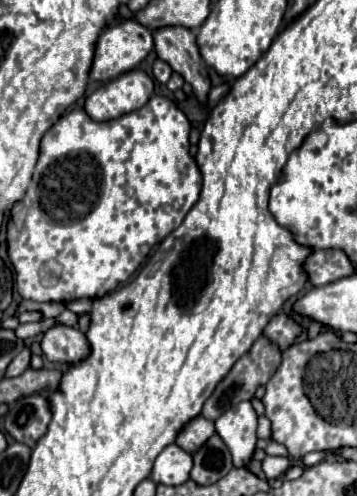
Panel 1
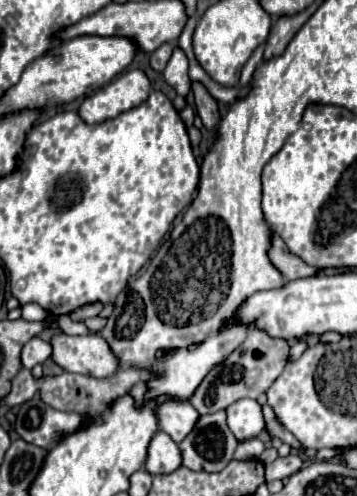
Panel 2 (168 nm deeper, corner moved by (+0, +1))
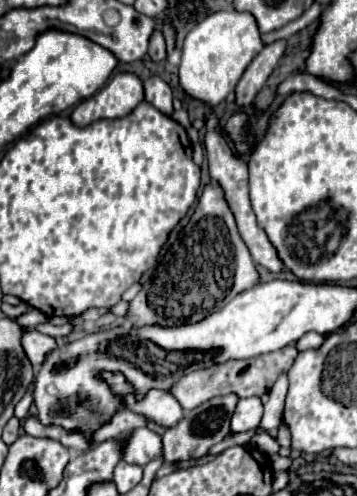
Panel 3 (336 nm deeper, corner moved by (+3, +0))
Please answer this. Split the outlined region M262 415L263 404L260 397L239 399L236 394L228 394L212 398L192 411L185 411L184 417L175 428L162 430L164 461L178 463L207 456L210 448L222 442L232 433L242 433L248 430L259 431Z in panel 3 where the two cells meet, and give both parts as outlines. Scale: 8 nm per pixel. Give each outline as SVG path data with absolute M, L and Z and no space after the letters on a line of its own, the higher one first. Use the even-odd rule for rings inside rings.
M236 394L217 396L192 411L185 411L184 417L175 428L162 430L164 461L172 463L199 459L207 456L210 448L231 435L231 416L238 403Z
M260 397L238 399L235 412L231 416L231 433L259 431L262 415L263 404Z

